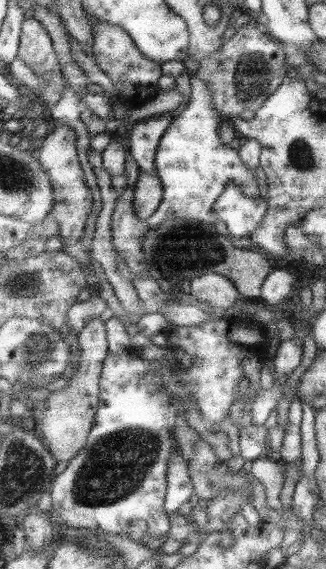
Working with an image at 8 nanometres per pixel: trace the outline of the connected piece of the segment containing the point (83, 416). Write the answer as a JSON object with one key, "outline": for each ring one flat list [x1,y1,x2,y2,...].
{"outline":[[100,318,87,321,85,327,78,332,78,340,81,364,77,368,77,373,73,374,65,389,51,392,50,398,41,405,41,410,36,416,36,434,57,462,59,460,69,462,85,446,96,411,100,406,100,373,104,359,109,354,104,321]]}

